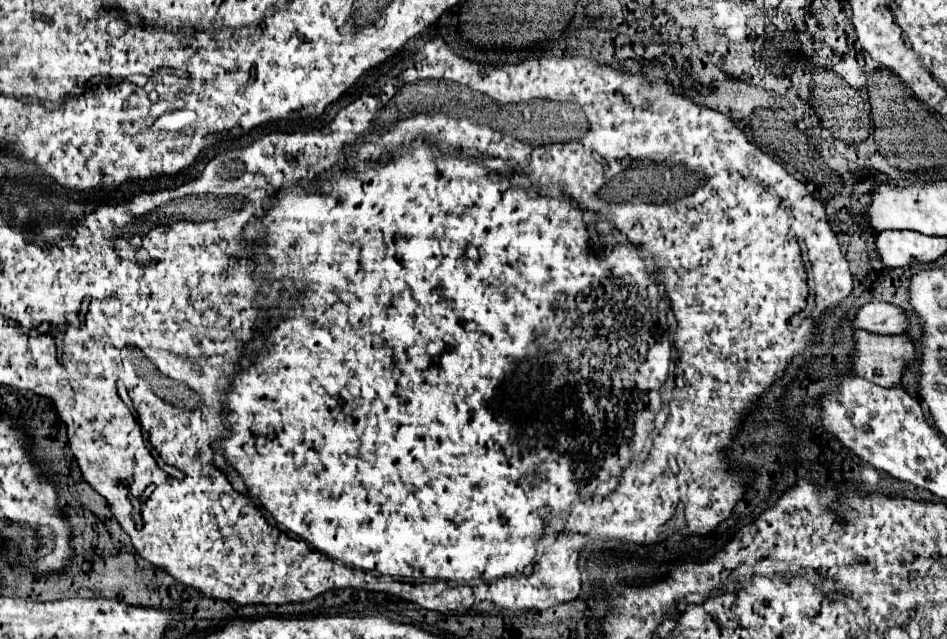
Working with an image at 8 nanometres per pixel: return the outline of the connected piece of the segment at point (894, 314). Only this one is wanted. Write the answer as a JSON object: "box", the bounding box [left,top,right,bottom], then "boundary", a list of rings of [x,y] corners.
{"box":[854,302,908,334],"boundary":[[[870,302],[858,308],[854,320],[854,328],[868,330],[872,334],[902,334],[908,326],[904,310],[886,302]]]}

